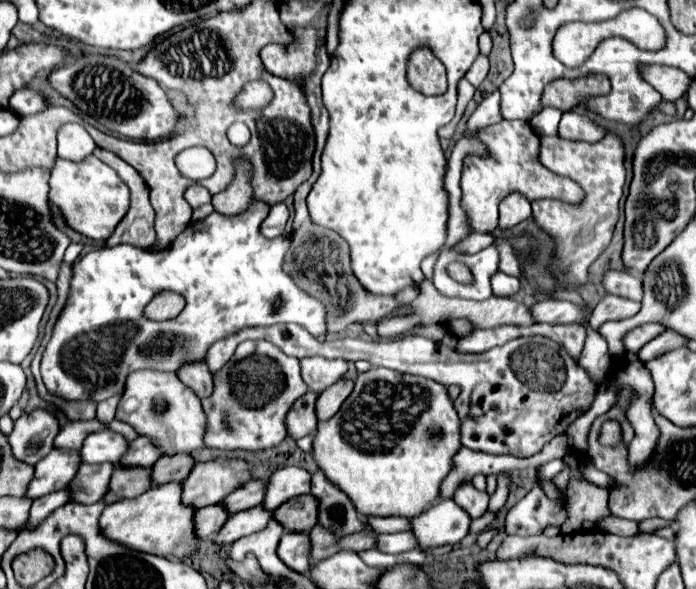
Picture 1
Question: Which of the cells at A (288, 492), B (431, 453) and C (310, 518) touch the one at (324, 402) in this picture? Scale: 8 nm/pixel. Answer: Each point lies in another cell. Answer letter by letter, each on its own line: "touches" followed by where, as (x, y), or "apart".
A: apart
B: touches (341, 405)
C: apart

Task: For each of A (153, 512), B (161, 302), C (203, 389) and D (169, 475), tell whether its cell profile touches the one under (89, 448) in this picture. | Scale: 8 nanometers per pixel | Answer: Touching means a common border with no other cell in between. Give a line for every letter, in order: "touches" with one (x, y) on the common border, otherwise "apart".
A: apart
B: apart
C: apart
D: apart

